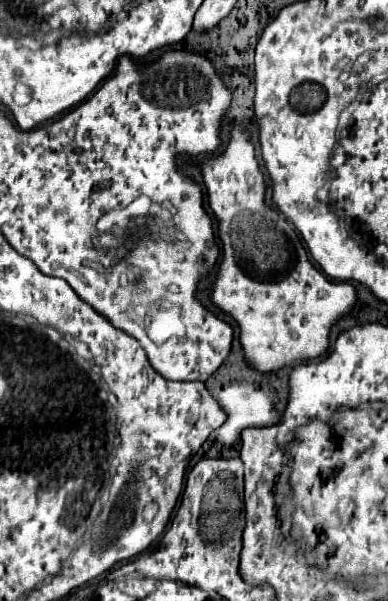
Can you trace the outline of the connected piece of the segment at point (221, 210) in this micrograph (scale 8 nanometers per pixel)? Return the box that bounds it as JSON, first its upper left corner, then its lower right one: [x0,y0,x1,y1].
[201,128,357,372]

